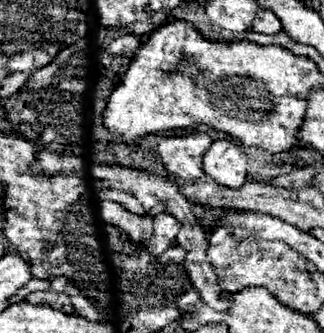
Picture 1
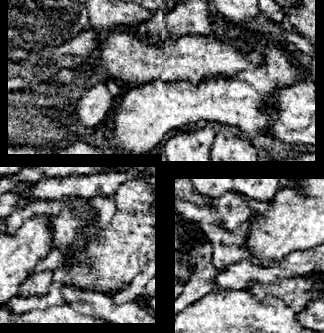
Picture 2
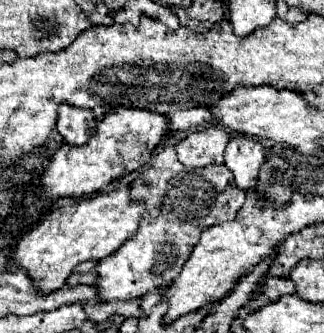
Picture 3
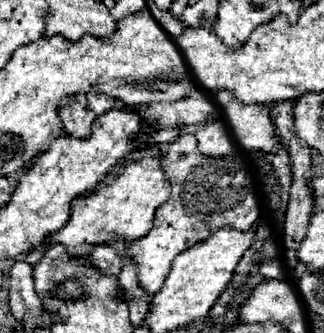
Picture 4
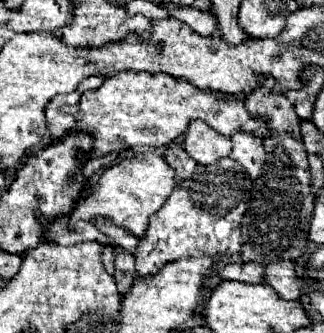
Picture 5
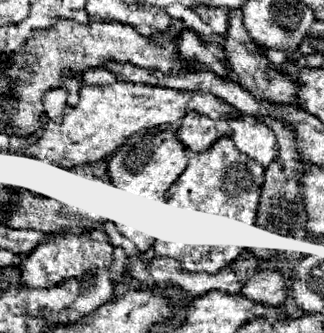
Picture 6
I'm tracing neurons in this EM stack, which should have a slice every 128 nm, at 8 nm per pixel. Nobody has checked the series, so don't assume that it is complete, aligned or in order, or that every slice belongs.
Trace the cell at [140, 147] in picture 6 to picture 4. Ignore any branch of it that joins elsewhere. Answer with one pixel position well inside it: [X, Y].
[124, 211]

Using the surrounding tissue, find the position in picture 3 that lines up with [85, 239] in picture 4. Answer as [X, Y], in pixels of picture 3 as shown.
[76, 244]

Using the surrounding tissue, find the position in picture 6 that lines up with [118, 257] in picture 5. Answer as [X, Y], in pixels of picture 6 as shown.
[114, 272]

